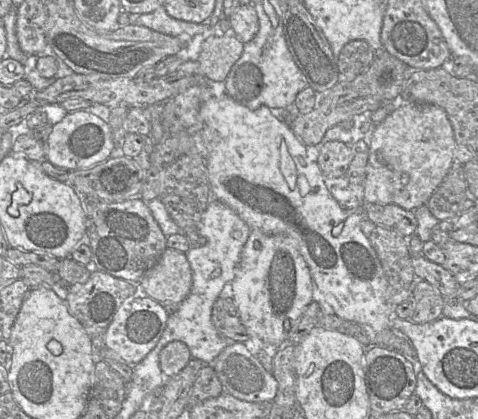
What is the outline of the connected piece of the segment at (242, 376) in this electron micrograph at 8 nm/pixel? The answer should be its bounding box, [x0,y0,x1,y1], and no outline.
[211,342,278,403]

